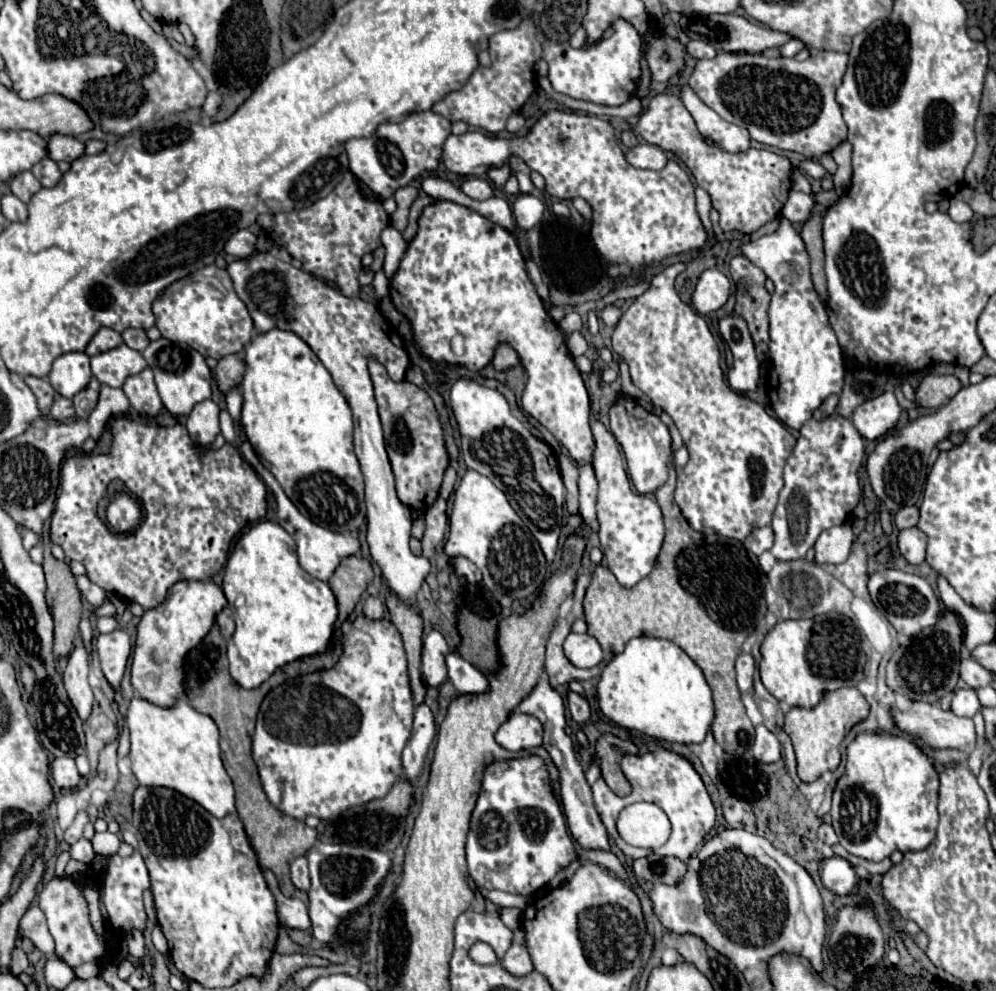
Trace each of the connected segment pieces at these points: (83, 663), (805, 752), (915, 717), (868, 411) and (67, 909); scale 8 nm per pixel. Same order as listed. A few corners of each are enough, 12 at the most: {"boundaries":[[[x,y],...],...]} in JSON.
{"boundaries":[[[88,650],[68,654],[64,686],[82,720],[94,702]],[[856,688],[826,692],[814,708],[792,708],[798,776],[814,782],[840,764],[846,732],[868,716]],[[928,702],[894,710],[898,728],[928,748],[976,744],[970,718]],[[894,392],[860,404],[852,422],[860,436],[878,440],[898,424]],[[52,878],[38,906],[56,956],[76,968],[104,958],[82,888]]]}

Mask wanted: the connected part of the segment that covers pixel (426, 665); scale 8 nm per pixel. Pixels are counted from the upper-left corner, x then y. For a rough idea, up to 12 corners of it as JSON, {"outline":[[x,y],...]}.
{"outline":[[424,636],[422,678],[438,688],[446,676],[446,638]]}

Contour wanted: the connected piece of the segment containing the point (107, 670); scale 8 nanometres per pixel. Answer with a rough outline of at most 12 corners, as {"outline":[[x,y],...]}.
{"outline":[[124,630],[100,634],[96,650],[110,684],[124,676],[130,638]]}

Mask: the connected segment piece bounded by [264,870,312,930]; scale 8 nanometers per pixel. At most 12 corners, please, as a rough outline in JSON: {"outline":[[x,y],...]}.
{"outline":[[276,876],[266,882],[276,896],[278,918],[288,928],[308,930],[308,908],[300,898],[286,898]]}

